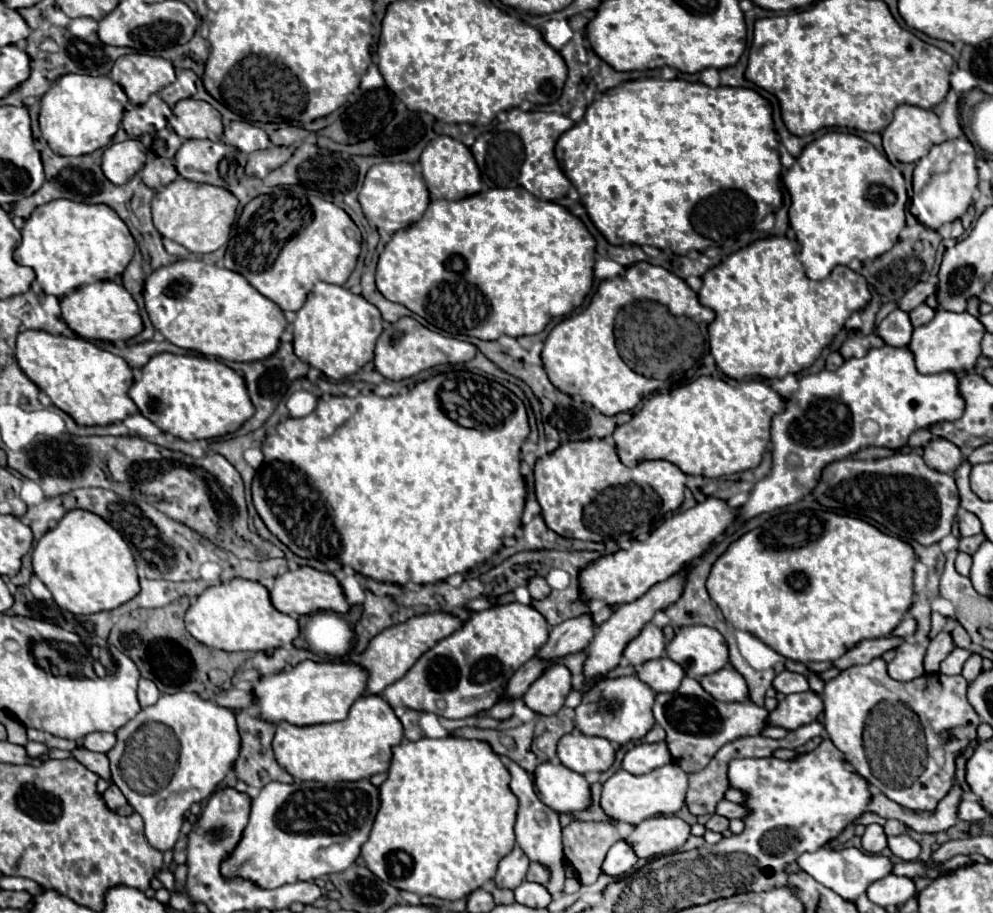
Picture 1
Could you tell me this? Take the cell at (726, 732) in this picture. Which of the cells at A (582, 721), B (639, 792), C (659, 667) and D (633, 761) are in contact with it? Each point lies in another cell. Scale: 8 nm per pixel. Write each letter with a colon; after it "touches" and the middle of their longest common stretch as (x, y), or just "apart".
A: touches (652, 711)
B: touches (680, 767)
C: touches (674, 691)
D: touches (669, 750)

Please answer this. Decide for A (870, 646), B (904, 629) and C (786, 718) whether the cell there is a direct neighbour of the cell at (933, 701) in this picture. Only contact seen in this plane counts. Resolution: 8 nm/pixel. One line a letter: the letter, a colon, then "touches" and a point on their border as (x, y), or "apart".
A: touches (862, 663)
B: apart
C: touches (823, 706)

